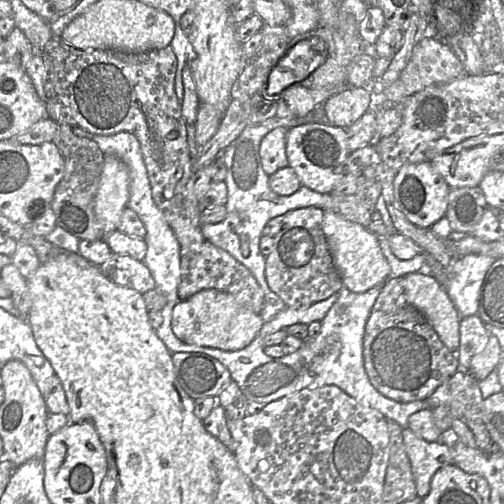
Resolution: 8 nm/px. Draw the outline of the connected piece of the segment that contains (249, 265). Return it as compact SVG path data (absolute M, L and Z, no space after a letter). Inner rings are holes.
M323 104L315 108L312 114L302 118L288 119L274 116L258 125L247 125L235 141L221 154L222 160L227 169L225 183L228 190L228 199L225 204L227 211L226 218L216 224L206 224L202 226L202 234L205 239L215 246L225 250L232 255L238 262L243 264L254 276L257 283L264 293L264 305L260 312L261 319L264 322L272 320L280 311L288 308L285 303L269 288L265 277L266 257L261 254L259 249L260 238L265 225L275 217L283 217L292 210L317 207L325 210L331 210L330 194L320 194L301 186L294 194L290 196L281 196L273 192L269 186L269 176L262 168L259 154L260 143L263 137L278 127L290 129L301 124L317 122L328 124L325 119ZM247 235L249 238L249 255L244 256L241 252L240 236Z

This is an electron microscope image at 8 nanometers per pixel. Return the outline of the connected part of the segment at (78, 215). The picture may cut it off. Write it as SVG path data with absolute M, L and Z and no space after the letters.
M60 124L53 138L65 162L65 172L58 183L50 207L56 216L57 226L83 240L104 240L104 228L94 211L95 199L104 166L104 153L98 144L74 134L73 126Z

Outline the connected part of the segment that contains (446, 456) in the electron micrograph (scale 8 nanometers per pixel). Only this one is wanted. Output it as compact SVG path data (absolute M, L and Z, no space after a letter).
M403 428L402 438L411 463L417 497L425 498L436 471L443 466L454 464L451 442L427 442L409 428Z

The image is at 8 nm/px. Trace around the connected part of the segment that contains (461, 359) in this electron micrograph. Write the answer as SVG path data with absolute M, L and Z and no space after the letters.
M477 315L461 318L459 322L459 346L456 350L459 369L468 370L471 358L485 347L490 332Z

